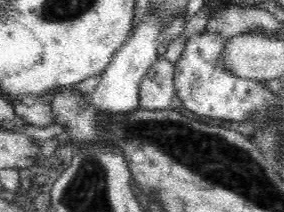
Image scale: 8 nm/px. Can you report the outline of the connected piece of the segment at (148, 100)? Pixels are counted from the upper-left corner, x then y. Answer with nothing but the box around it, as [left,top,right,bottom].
[140,57,175,110]

